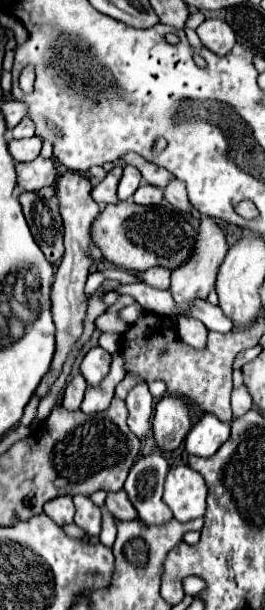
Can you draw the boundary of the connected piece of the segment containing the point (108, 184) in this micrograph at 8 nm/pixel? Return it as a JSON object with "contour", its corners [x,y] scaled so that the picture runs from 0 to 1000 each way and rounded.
{"contour":[[[434,270],[404,290],[358,303],[351,310],[351,326],[374,333],[374,336],[404,336],[404,333],[442,333],[449,323],[442,323],[442,303],[449,303],[449,293],[464,287],[464,274],[457,270]]]}

